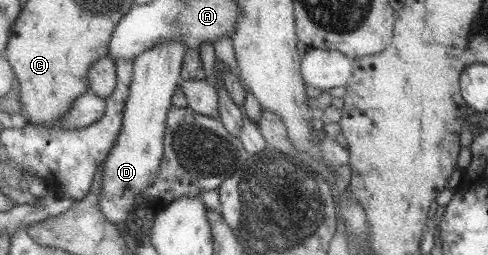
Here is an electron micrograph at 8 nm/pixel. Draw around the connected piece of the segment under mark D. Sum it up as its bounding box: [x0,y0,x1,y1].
[98,39,187,221]

